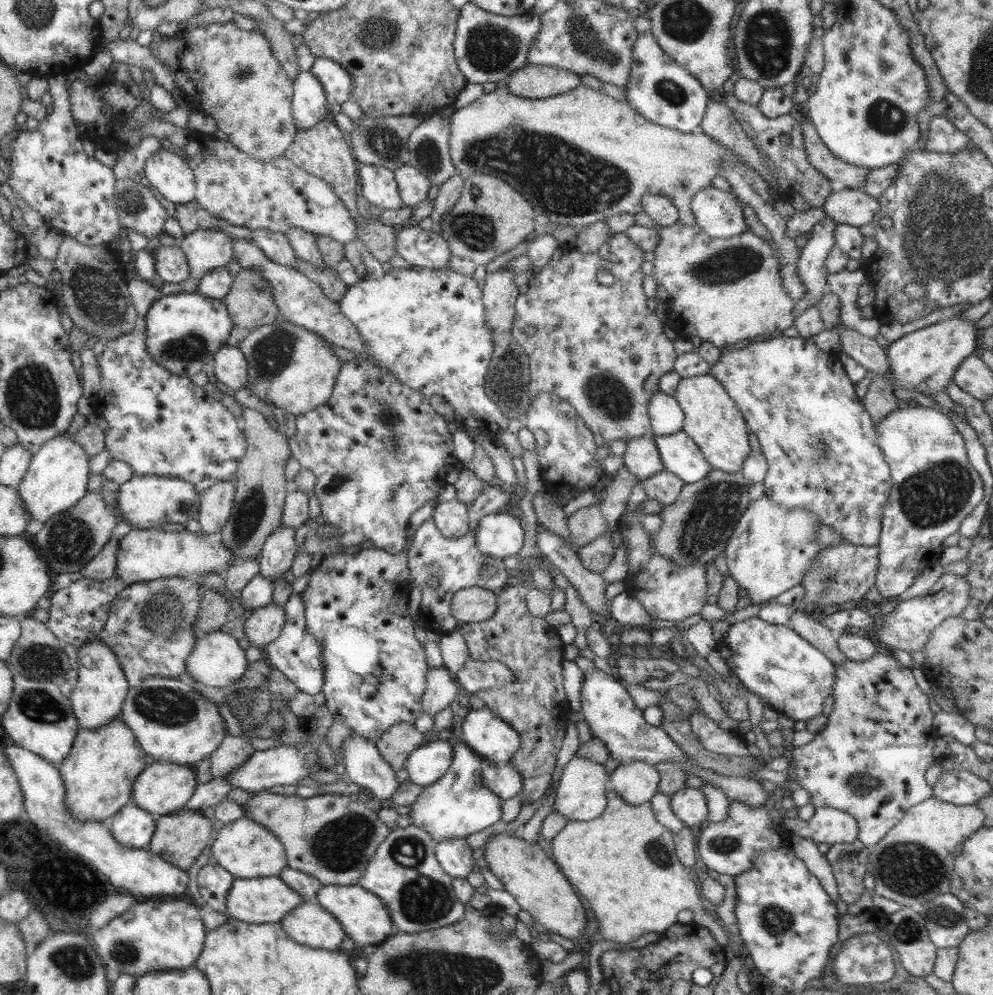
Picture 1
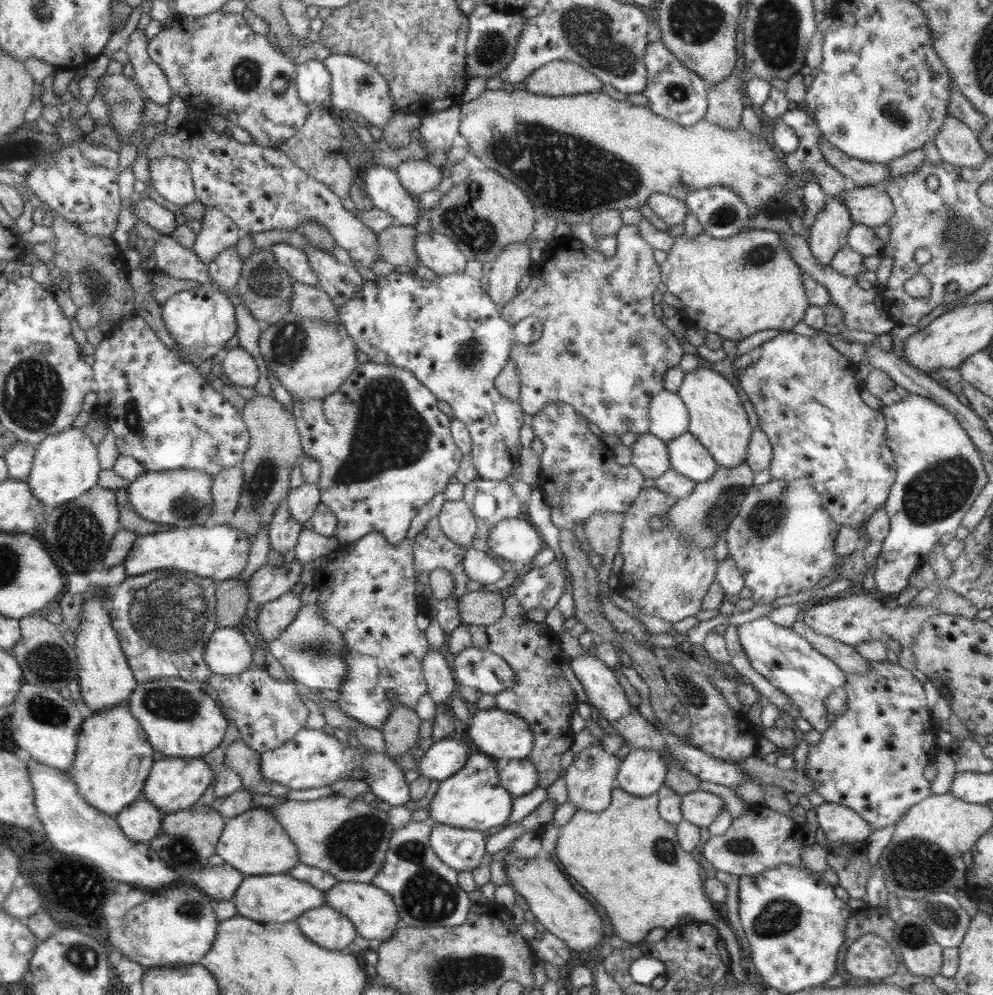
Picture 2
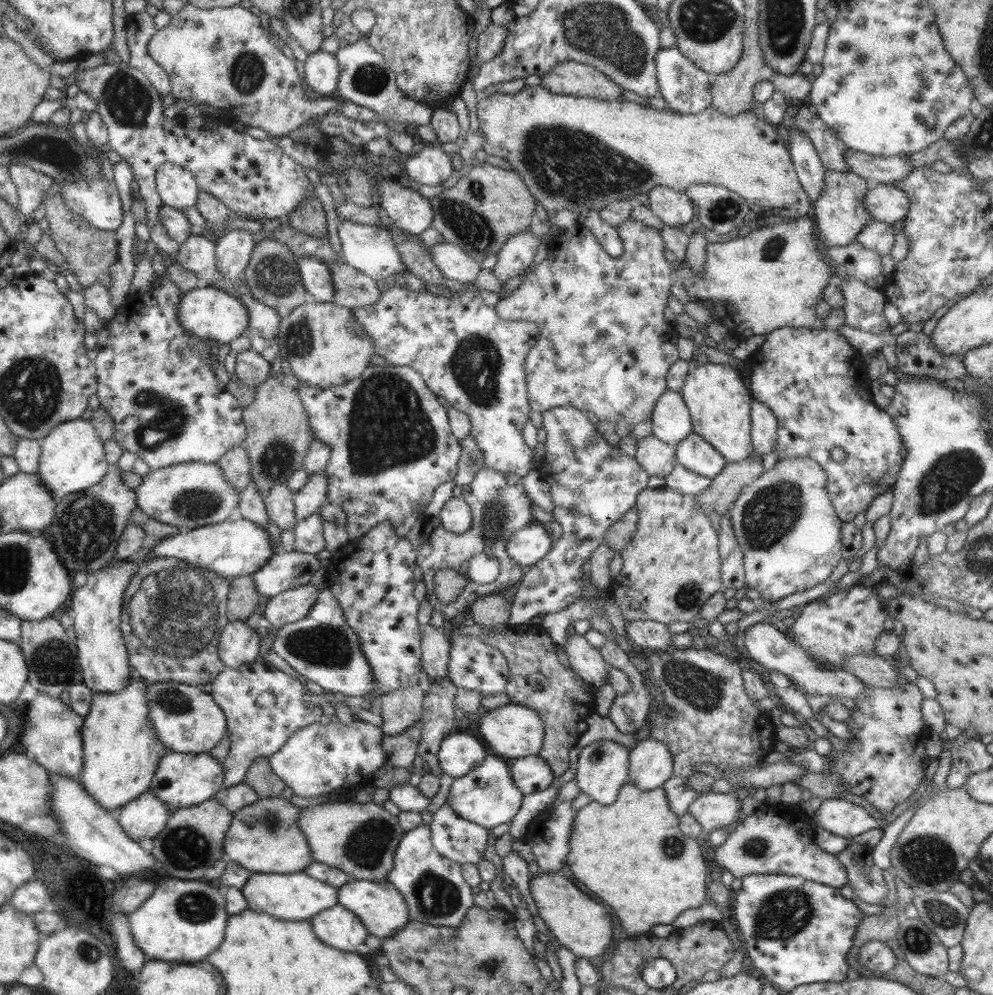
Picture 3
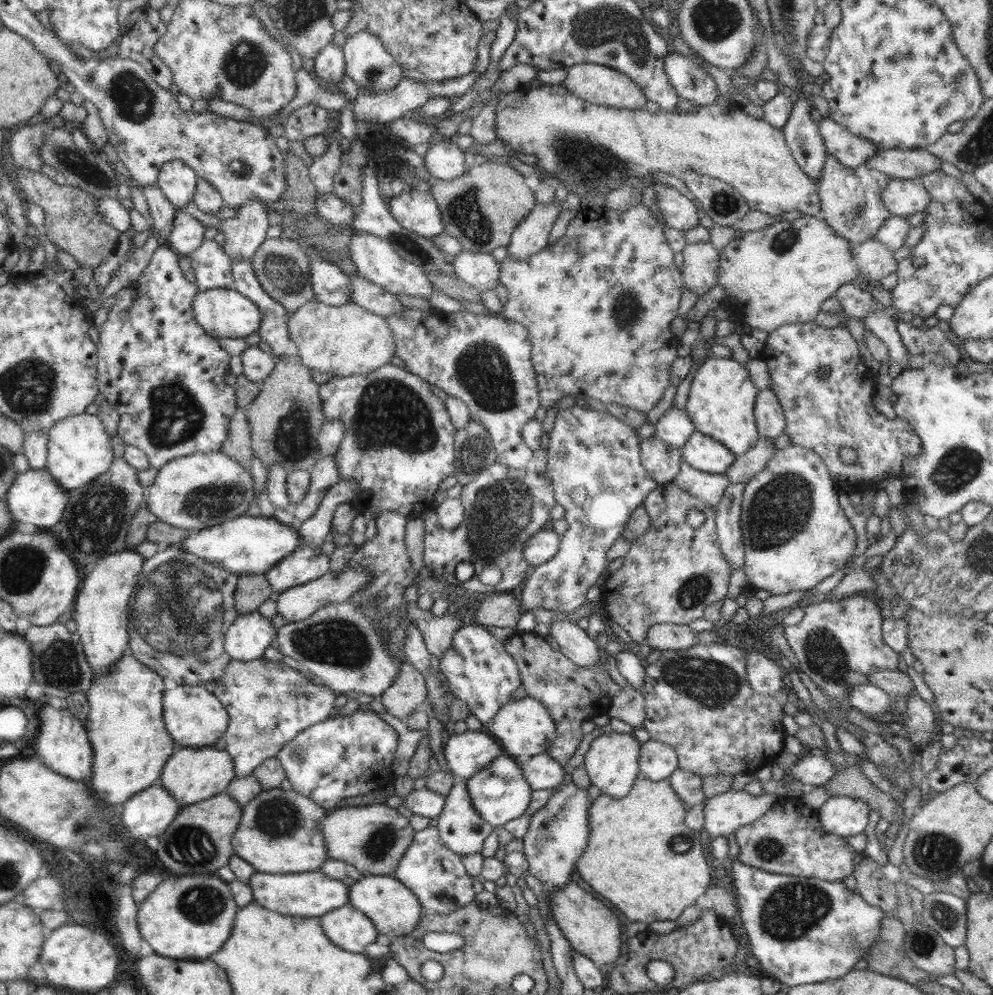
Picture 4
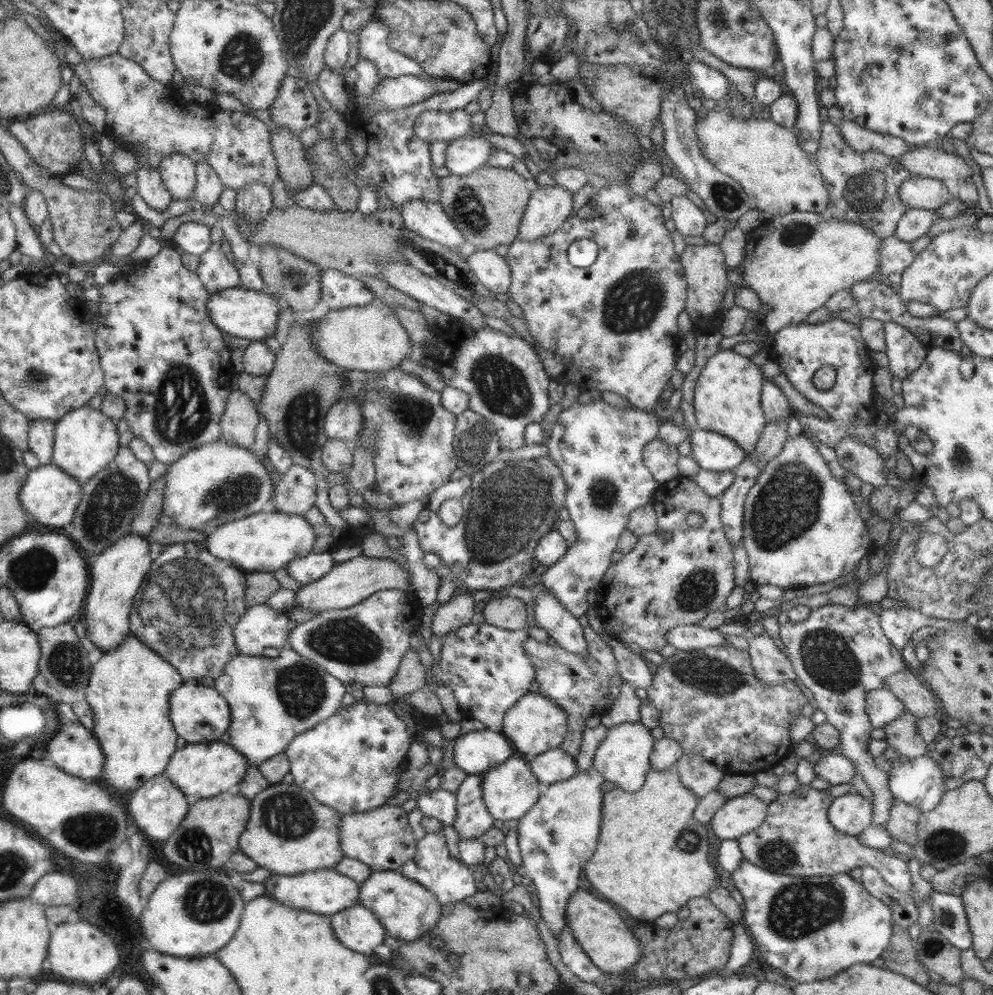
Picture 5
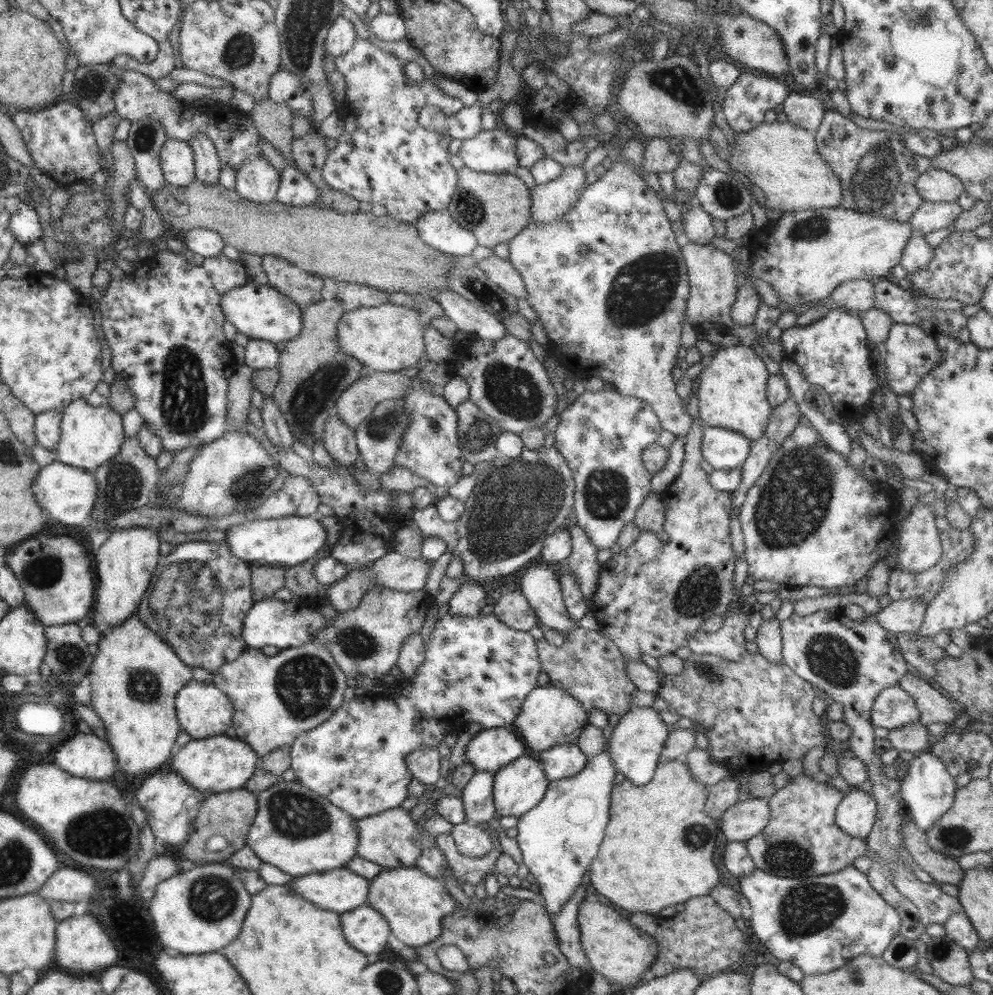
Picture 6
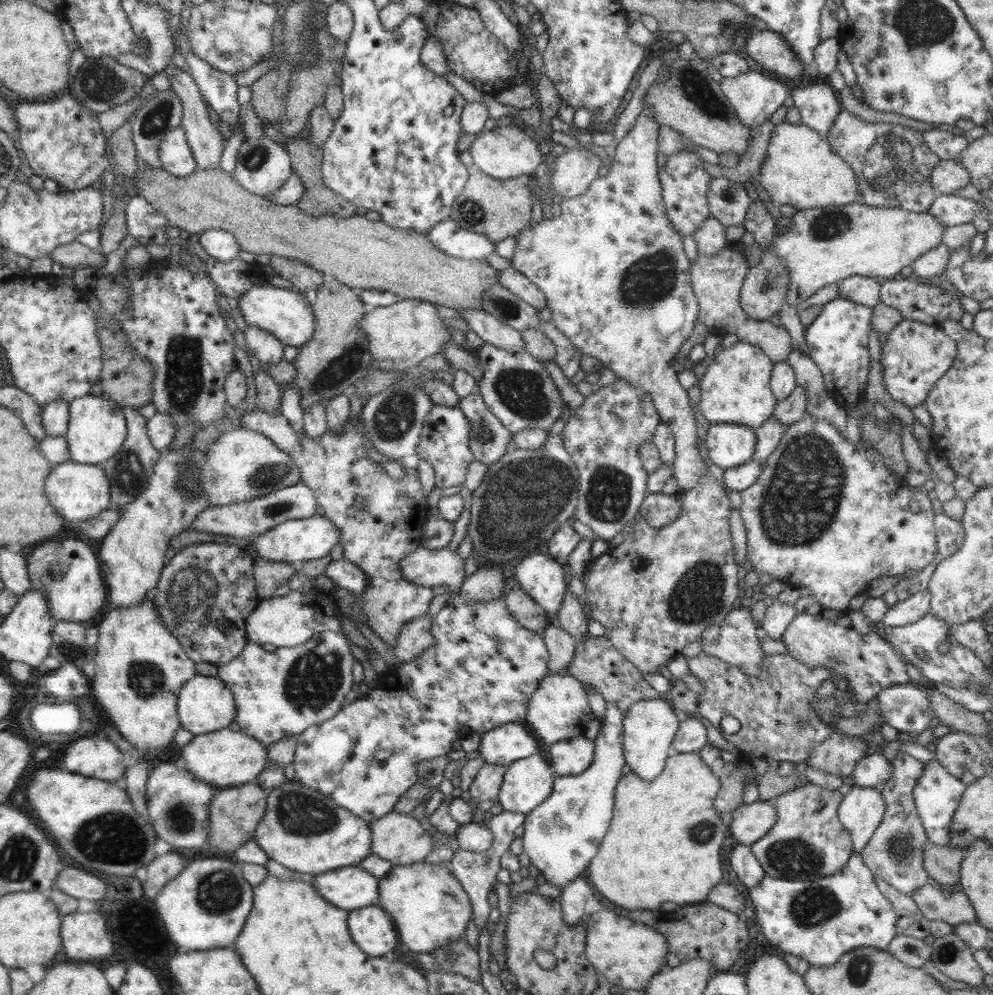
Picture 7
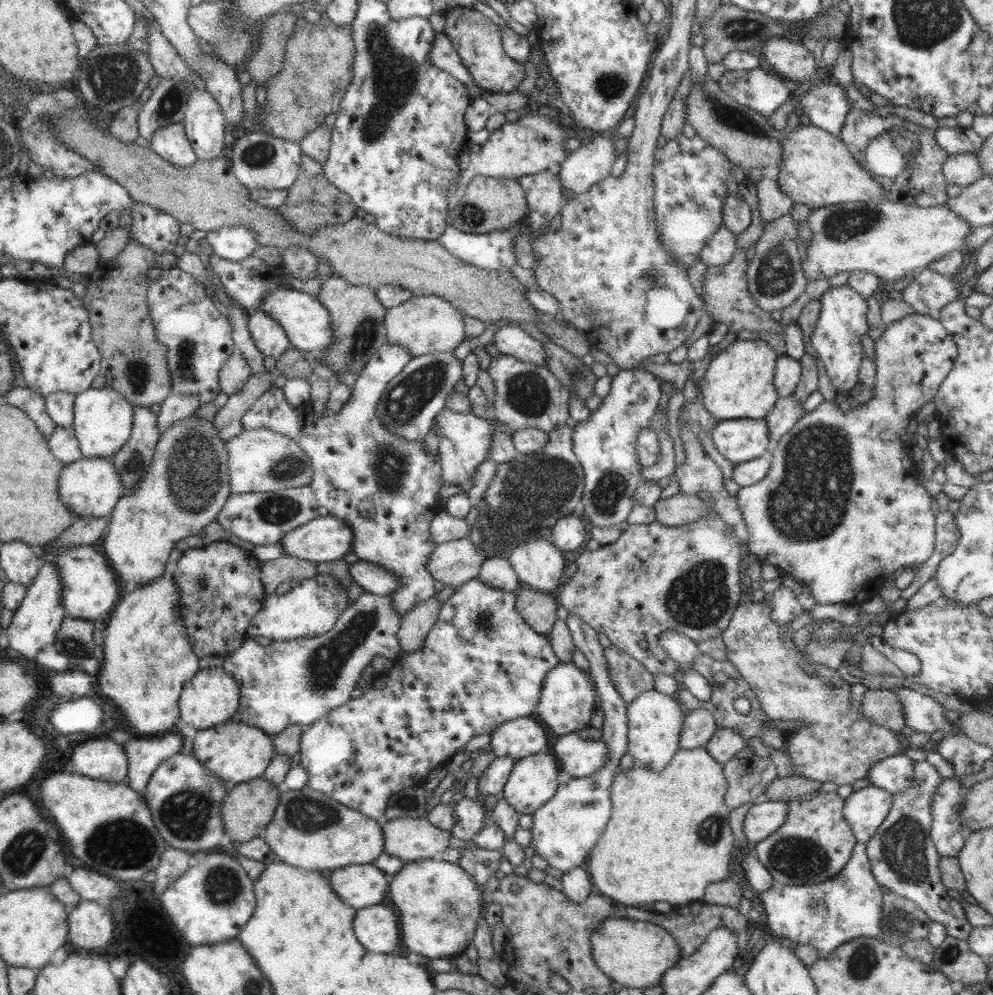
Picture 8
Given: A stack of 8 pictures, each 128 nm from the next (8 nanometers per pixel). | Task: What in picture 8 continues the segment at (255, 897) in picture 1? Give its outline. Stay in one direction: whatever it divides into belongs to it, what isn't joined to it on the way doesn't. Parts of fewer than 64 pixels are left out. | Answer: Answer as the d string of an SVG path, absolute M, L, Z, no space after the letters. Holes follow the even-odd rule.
M371 863L333 869L328 879L333 891L352 908L387 902L389 877Z

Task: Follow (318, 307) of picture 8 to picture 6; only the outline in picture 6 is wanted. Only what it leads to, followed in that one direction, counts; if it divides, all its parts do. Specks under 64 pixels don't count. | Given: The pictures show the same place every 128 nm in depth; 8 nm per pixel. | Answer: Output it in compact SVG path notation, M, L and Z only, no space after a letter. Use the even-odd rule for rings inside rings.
M249 282L244 286L231 288L222 294L220 308L225 320L229 320L237 332L248 335L249 339L258 338L273 343L286 342L297 337L303 330L303 308L268 284Z

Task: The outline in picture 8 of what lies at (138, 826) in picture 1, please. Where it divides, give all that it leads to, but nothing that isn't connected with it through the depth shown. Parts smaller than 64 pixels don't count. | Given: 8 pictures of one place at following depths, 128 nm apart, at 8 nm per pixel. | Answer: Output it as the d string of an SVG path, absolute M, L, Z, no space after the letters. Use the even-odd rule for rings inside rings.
M178 753L158 765L143 797L157 831L168 846L193 854L228 841L220 809L230 785L230 782L214 776L194 755Z

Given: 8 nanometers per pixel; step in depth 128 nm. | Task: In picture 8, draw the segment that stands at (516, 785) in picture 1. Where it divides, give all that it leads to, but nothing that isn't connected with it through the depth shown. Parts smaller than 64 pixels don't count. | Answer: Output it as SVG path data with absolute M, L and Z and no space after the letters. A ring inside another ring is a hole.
M592 726L560 735L557 744L552 746L552 756L554 750L564 777L592 776L609 759L601 729Z

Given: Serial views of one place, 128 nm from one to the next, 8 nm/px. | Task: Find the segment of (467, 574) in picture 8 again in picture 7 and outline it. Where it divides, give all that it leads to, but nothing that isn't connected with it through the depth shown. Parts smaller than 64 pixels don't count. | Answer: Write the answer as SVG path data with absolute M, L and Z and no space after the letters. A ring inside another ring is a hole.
M447 546L440 550L416 547L400 561L399 567L408 583L430 588L442 586L452 594L459 593L466 580L463 558Z

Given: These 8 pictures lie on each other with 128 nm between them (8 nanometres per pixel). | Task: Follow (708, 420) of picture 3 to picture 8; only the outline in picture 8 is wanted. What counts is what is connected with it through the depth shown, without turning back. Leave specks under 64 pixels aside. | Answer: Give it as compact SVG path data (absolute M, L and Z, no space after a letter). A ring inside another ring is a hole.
M736 338L724 351L711 358L704 374L701 393L706 410L720 421L767 417L780 397L774 387L777 358L777 351L767 341Z

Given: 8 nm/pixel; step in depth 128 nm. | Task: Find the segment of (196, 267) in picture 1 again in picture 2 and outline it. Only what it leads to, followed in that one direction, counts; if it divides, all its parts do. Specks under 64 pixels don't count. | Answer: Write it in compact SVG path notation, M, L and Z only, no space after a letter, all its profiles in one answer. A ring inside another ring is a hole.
M205 206L204 214L192 251L204 264L208 264L222 251L236 246L243 233L219 208Z

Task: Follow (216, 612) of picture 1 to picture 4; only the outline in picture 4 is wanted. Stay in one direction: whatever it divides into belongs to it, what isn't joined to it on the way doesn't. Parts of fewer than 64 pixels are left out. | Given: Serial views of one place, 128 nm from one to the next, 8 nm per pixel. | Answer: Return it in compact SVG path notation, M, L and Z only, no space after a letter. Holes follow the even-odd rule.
M239 575L238 585L234 594L234 607L240 615L252 613L269 599L274 589L266 576L262 575Z

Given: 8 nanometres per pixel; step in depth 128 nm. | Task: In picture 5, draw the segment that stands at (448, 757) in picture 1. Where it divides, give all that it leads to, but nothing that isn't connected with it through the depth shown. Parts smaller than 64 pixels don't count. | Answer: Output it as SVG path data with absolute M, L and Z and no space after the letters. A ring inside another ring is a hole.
M489 729L458 736L453 746L455 766L468 775L482 775L516 754L511 742L500 731Z

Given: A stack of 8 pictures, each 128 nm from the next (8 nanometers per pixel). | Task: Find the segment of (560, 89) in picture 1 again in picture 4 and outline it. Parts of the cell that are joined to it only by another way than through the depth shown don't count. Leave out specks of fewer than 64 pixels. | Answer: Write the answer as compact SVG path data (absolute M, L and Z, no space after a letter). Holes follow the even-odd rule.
M584 62L567 67L566 74L562 85L572 95L591 104L624 110L642 110L648 103L643 90L629 76L618 72L615 68Z

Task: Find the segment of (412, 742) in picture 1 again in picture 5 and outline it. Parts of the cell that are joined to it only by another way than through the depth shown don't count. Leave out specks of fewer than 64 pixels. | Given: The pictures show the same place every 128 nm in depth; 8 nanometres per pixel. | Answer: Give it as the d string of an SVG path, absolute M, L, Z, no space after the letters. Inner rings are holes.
M408 648L406 655L402 657L399 669L389 685L392 694L396 698L401 698L405 694L410 694L425 686L424 665L421 658L413 648Z

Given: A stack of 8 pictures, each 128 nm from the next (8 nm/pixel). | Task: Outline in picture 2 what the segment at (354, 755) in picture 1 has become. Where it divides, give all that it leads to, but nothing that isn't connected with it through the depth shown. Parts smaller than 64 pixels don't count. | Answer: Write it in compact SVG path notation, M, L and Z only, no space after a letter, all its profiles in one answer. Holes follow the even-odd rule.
M370 751L363 762L361 768L366 772L363 780L377 796L377 801L388 802L392 806L411 806L409 784L399 764L376 751Z

